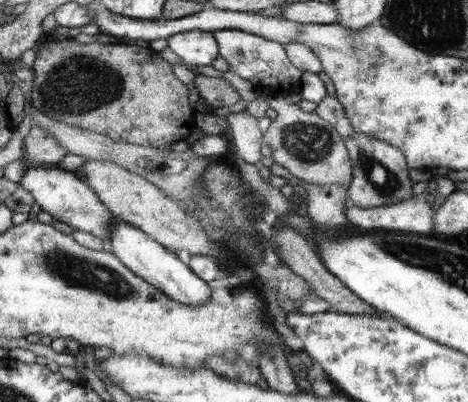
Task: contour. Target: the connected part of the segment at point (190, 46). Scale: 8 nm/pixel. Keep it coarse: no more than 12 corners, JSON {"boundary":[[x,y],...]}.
{"boundary":[[175,34],[168,46],[185,65],[209,66],[220,56],[213,34]]}

